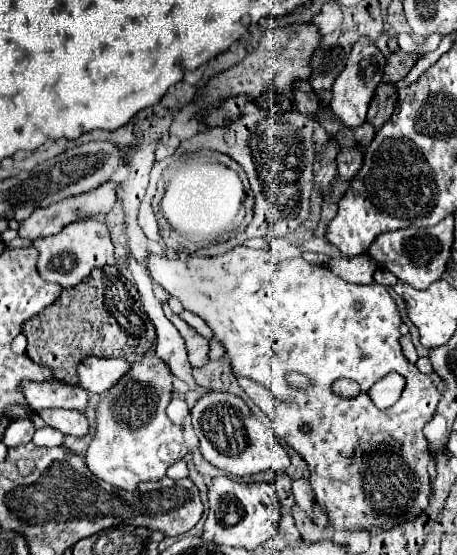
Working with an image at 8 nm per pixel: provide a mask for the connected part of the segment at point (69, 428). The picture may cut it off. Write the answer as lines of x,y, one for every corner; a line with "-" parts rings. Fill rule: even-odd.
51,409
51,411
39,411
39,417
53,429
61,431
63,435
71,437
85,437
89,433
89,421
79,411
67,411
67,409

